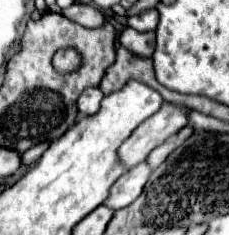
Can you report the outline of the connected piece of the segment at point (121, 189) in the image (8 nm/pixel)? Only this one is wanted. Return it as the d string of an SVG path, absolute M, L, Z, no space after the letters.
M147 161L135 165L135 167L129 169L127 173L123 173L123 175L115 181L115 185L111 187L111 195L109 195L109 199L105 201L105 205L107 205L107 207L113 207L115 211L117 211L117 209L123 209L123 207L127 207L127 205L131 205L131 203L141 195L141 191L143 191L143 187L145 187L145 183L149 181L151 173L153 173L153 169L149 167Z

